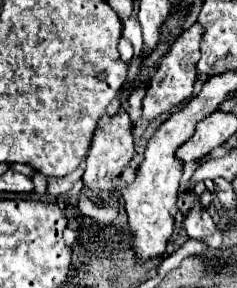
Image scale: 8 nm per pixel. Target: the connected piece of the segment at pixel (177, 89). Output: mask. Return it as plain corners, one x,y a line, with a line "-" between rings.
196,22
190,30
186,30
170,48
170,52
160,60
158,70
154,72
154,76
150,78
146,96
142,100
142,118
152,122
154,118
166,114
166,112
174,112
178,106
182,106
194,90
194,82
196,82
196,64
200,60
200,42
204,36
204,28

